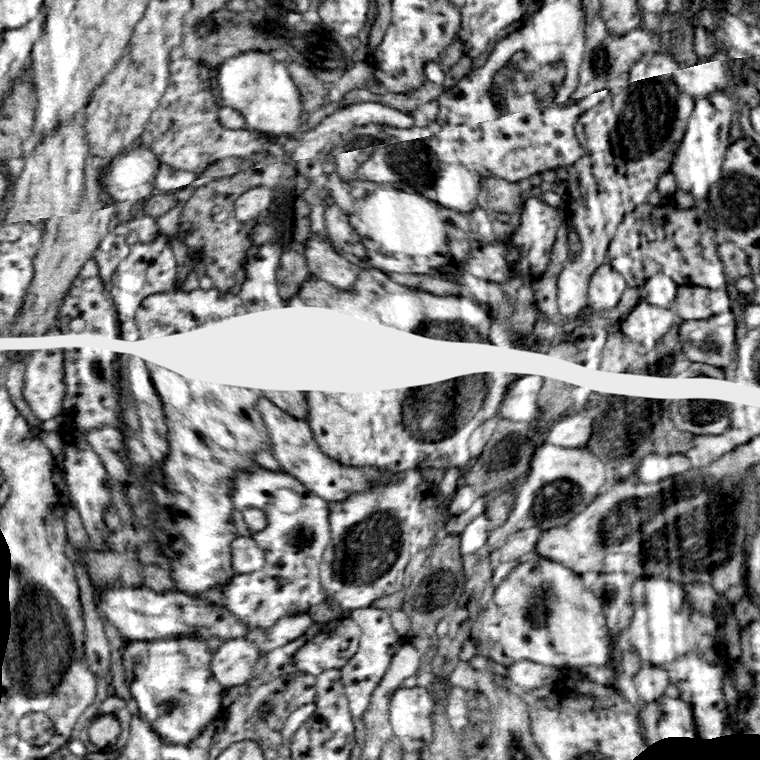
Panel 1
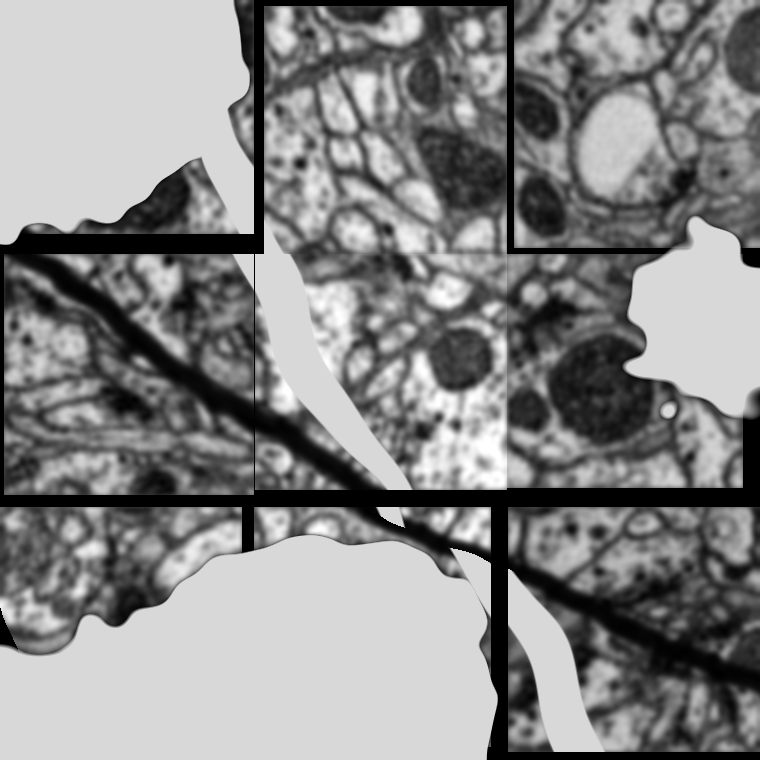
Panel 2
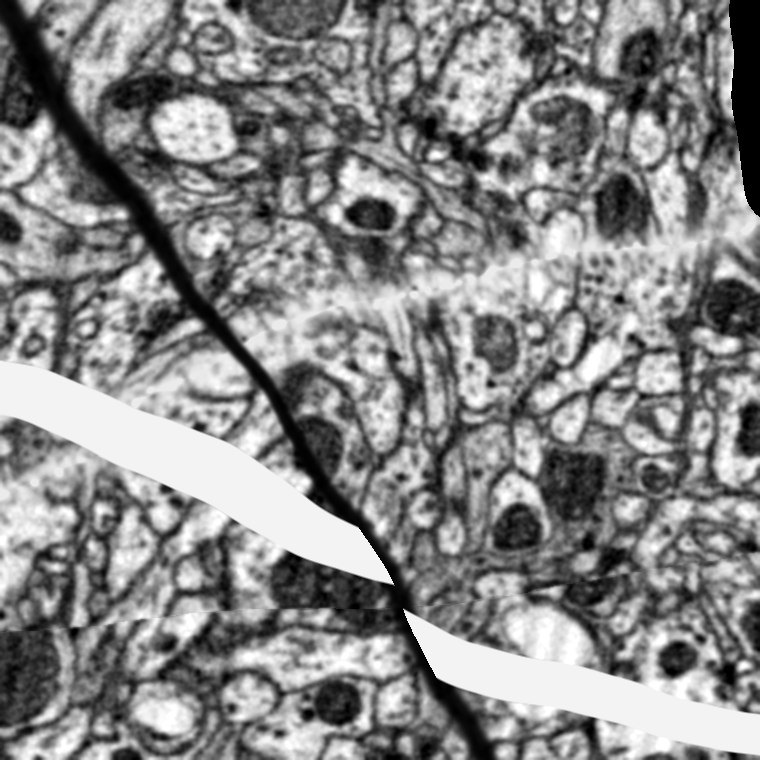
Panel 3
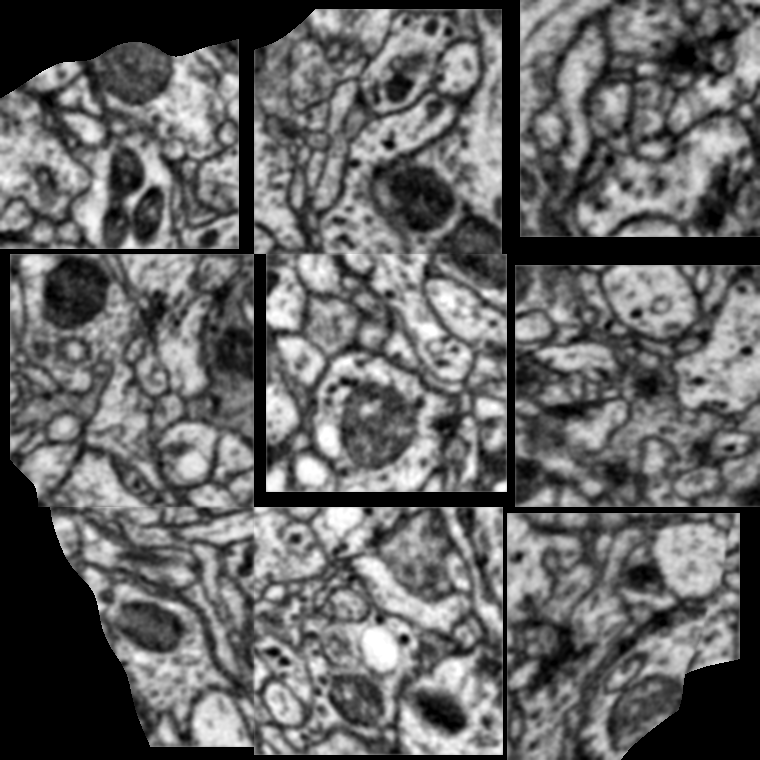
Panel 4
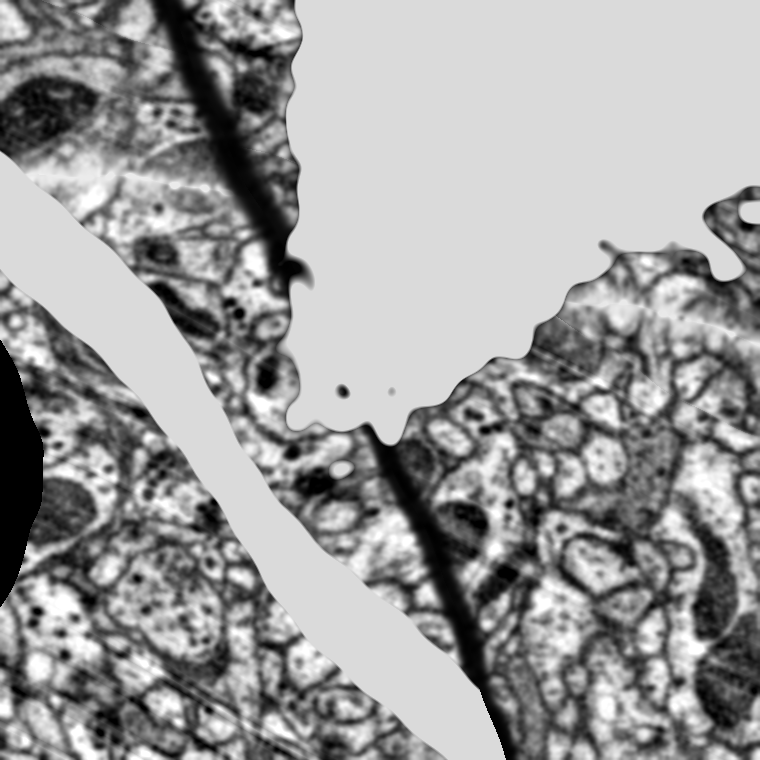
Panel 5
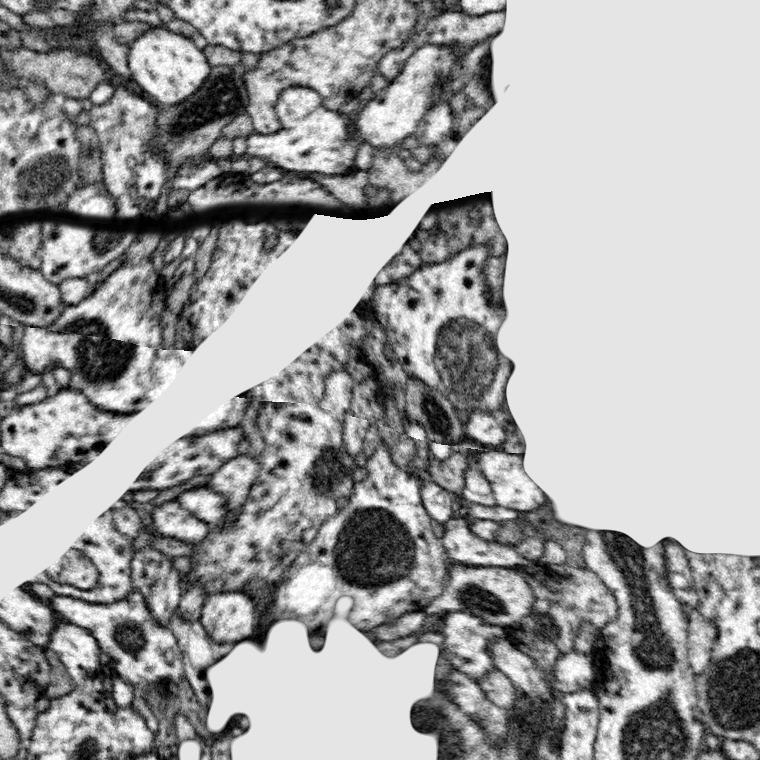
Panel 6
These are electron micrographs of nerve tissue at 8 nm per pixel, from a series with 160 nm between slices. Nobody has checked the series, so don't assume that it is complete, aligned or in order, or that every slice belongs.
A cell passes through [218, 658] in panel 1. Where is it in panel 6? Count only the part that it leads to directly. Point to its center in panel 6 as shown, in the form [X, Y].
[227, 619]

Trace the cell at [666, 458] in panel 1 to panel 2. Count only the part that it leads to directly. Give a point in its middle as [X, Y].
[536, 50]

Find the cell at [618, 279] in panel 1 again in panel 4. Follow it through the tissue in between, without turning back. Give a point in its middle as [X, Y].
[315, 482]

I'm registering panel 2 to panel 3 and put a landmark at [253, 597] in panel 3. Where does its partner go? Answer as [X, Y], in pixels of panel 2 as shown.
[629, 452]

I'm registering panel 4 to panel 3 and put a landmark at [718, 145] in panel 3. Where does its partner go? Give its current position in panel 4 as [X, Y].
[223, 700]

